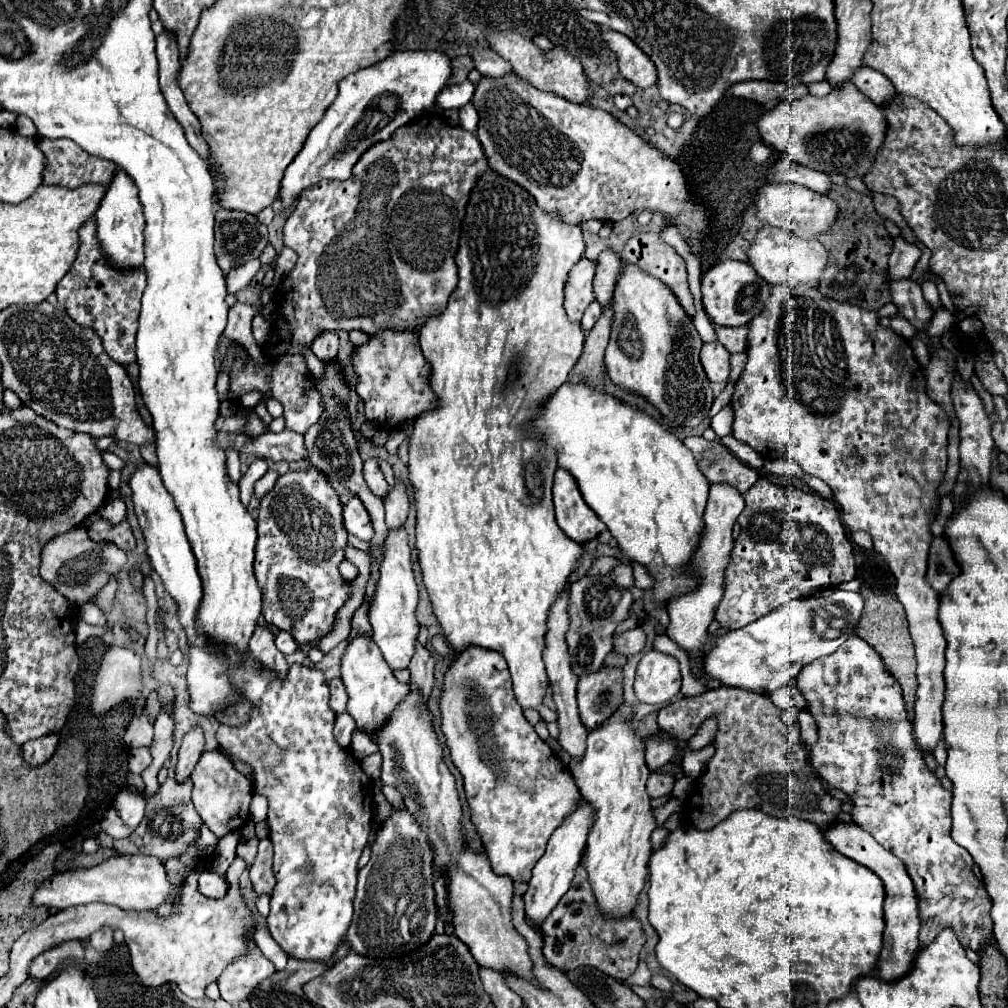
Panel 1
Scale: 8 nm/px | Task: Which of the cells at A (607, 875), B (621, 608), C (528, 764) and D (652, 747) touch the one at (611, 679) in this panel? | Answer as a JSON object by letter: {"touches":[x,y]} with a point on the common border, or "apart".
{"A":{"touches":[608,717]},"B":{"touches":[590,673]},"C":"apart","D":"apart"}

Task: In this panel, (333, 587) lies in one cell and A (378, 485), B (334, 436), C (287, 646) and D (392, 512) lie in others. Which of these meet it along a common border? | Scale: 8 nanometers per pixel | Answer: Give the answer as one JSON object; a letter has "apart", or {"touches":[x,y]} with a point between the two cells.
{"A":"apart","B":{"touches":[320,470]},"C":{"touches":[291,636]},"D":"apart"}

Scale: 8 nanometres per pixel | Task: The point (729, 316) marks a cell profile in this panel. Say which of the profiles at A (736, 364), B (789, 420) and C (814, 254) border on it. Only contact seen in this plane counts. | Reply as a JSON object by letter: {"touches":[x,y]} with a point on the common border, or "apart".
{"A":"apart","B":{"touches":[762,307]},"C":{"touches":[757,273]}}

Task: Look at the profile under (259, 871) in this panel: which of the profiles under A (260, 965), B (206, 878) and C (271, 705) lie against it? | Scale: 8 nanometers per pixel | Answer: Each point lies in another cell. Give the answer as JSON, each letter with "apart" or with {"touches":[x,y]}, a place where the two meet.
{"A":"apart","B":"apart","C":{"touches":[271,864]}}

